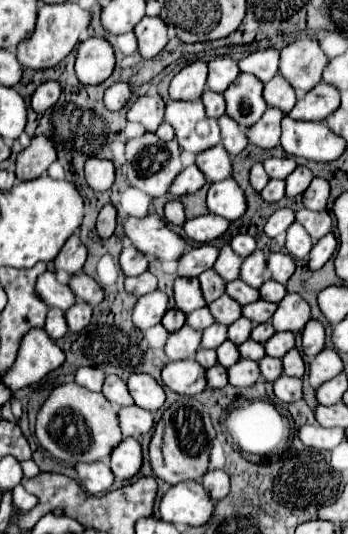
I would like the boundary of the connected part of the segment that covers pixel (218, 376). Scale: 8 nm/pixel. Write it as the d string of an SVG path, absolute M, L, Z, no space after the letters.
M214 365L206 371L206 379L208 379L208 387L222 389L228 385L228 371L222 365Z

